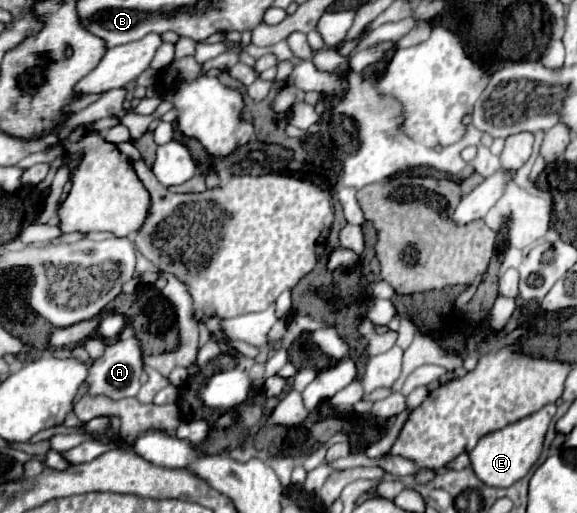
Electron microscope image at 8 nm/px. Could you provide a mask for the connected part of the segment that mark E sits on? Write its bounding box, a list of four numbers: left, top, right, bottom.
[470,404,556,488]

